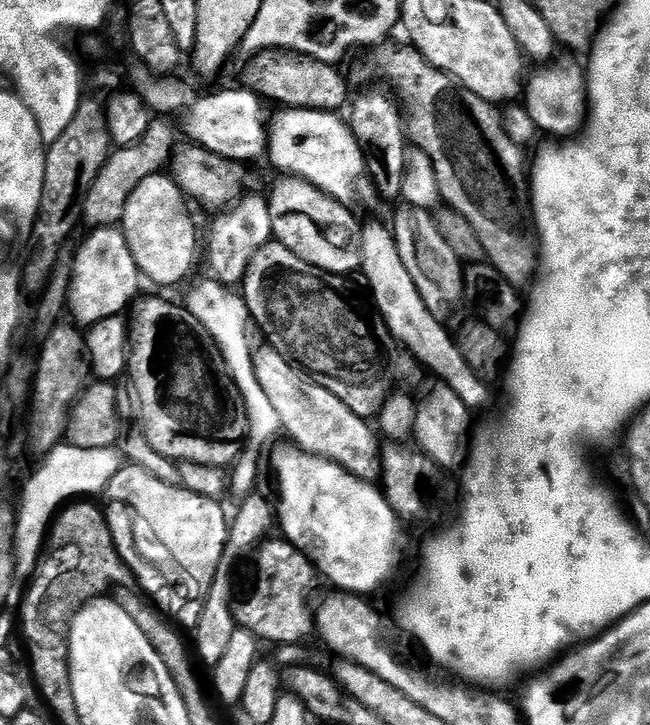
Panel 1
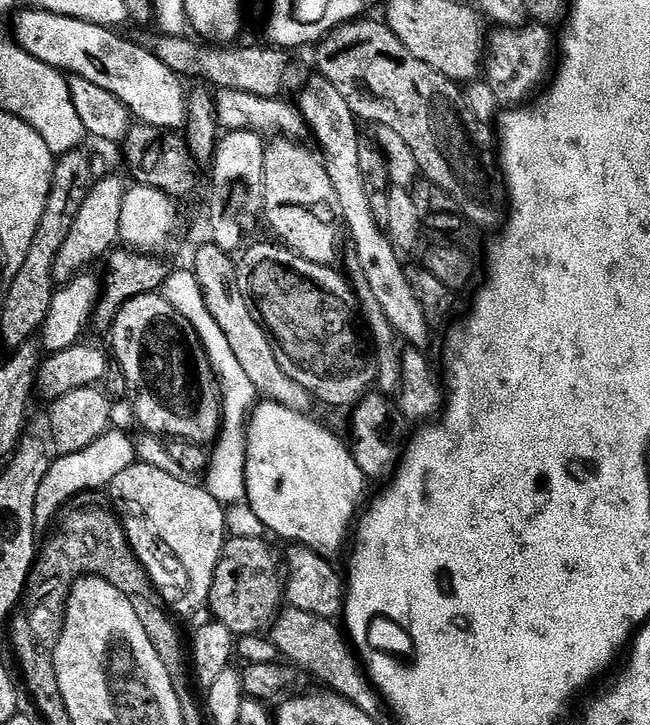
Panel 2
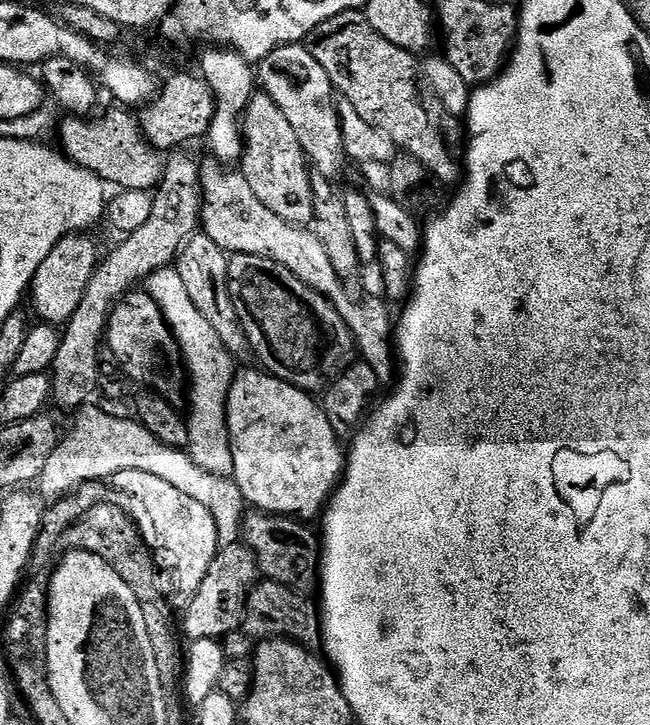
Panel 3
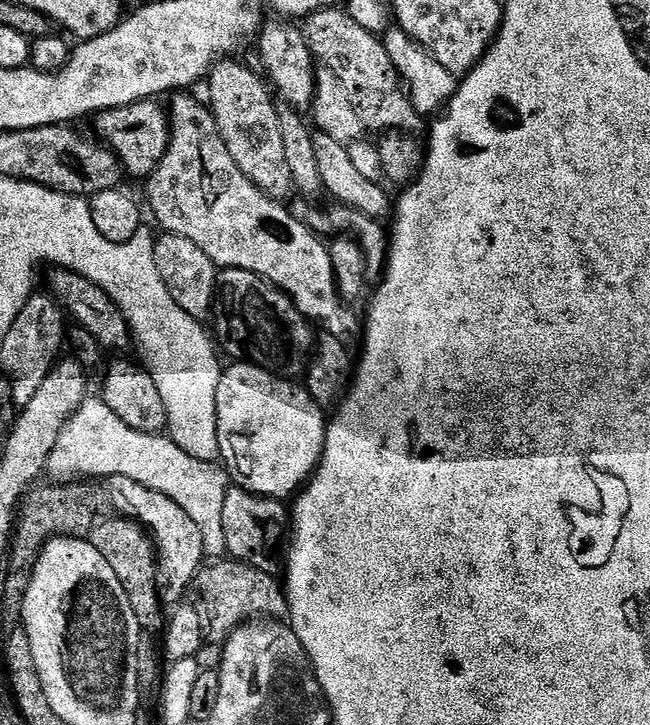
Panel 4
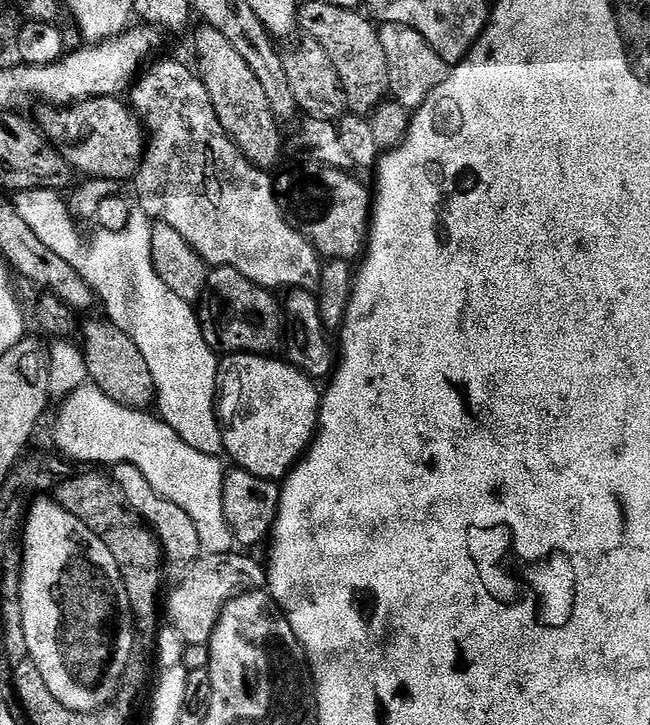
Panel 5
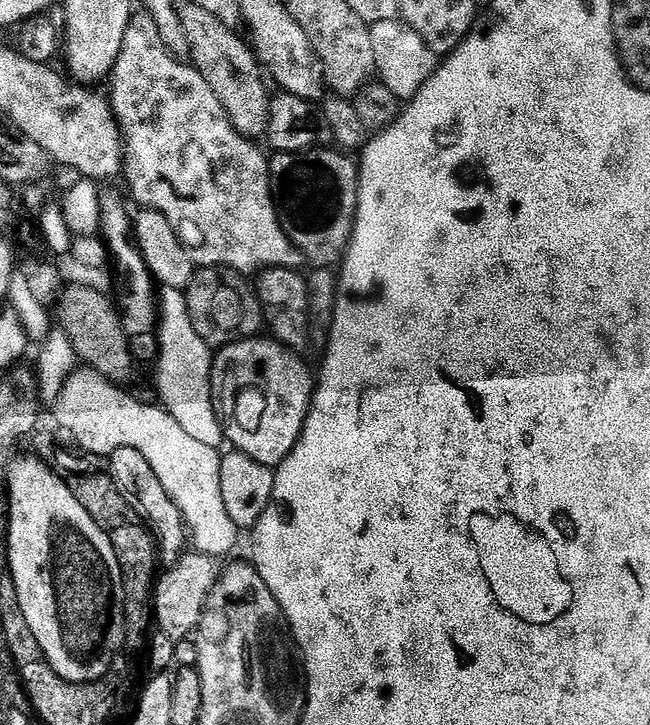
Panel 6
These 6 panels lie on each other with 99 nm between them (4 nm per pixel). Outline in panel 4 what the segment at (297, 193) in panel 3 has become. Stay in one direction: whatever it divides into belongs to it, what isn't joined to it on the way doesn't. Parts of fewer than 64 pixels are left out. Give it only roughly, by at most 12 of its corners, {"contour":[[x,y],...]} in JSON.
{"contour":[[232,61],[208,102],[232,157],[273,199],[291,179],[278,106]]}

